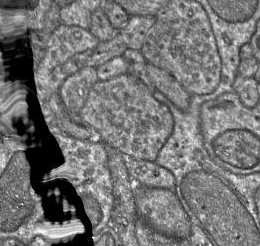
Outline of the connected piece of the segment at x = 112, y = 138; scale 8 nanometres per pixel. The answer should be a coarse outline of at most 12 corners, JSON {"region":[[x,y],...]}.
{"region":[[130,74],[97,81],[75,122],[106,147],[154,161],[167,106]]}

